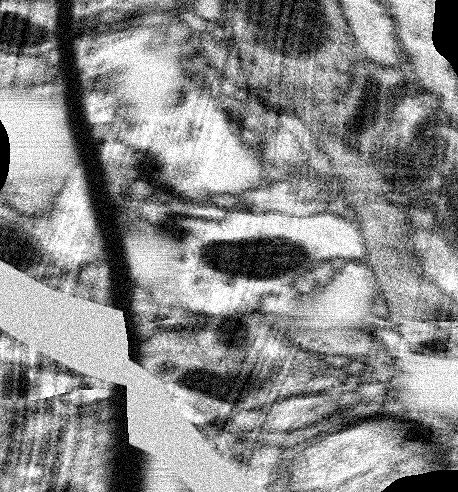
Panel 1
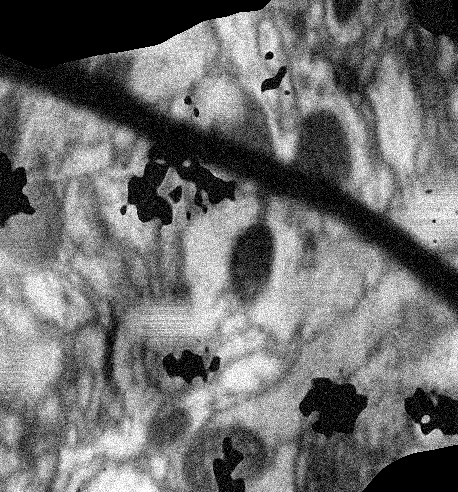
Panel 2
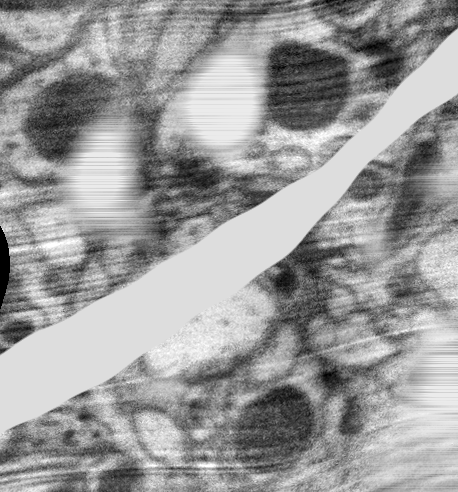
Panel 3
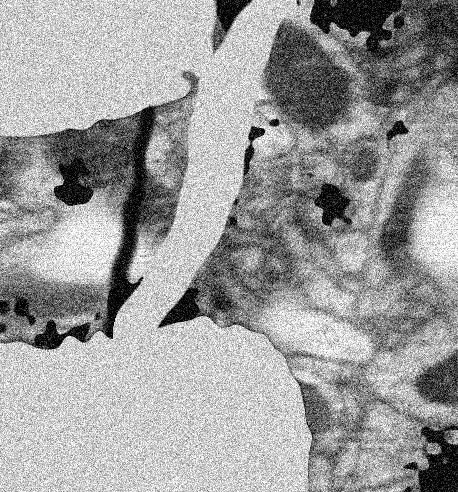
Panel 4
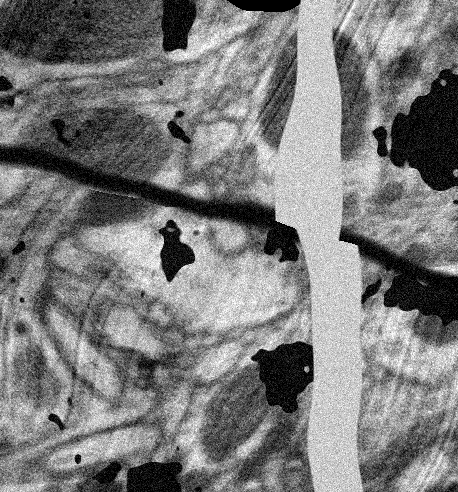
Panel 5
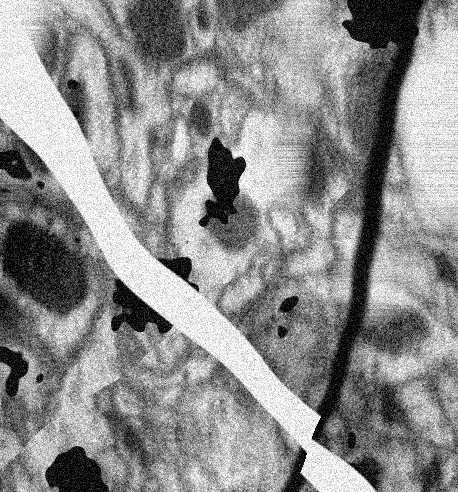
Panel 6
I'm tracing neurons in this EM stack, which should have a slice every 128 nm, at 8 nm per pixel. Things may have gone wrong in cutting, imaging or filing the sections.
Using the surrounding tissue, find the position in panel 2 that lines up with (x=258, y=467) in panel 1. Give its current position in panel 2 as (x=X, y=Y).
(x=43, y=298)

